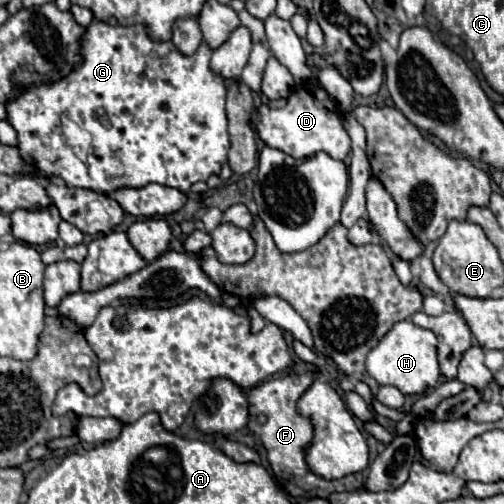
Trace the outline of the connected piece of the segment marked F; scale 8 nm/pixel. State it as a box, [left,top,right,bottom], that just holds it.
[247,372,363,498]

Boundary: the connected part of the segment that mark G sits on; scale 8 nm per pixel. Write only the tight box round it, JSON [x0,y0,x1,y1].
[7,20,231,194]

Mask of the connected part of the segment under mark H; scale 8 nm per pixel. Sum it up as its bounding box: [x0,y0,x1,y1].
[367,320,439,394]

